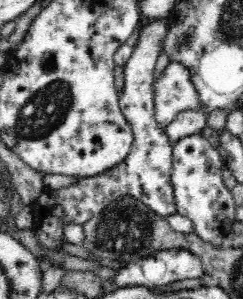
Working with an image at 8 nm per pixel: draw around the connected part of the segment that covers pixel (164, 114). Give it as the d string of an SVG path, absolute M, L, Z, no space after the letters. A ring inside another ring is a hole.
M172 60L164 70L163 77L155 81L154 120L163 129L182 111L206 113L212 110L202 102L201 94L193 83L193 75L185 62Z

